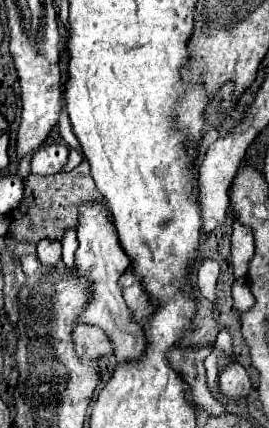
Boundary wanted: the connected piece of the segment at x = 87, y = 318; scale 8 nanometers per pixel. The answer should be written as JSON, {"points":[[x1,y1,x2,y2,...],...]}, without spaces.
{"points":[[86,201,78,207,78,241,80,247,76,251,76,265,80,275,88,275,92,279,92,301,86,307,86,313,80,317,80,323,96,325,104,329,112,341,120,343,120,365,128,365,134,359,142,357,146,351,146,335,144,329,132,319,132,311,126,307,122,299,120,277,130,267,130,257,126,255,122,243,118,241,118,231,112,221,112,213,104,201]]}

